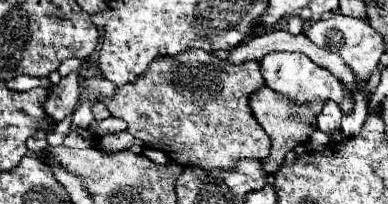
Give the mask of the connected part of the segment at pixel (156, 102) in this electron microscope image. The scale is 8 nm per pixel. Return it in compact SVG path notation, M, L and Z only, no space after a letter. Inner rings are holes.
M203 50L159 58L135 84L117 88L117 94L105 102L109 112L125 120L127 132L149 148L163 150L177 164L195 164L205 170L229 170L241 158L263 160L269 154L271 140L255 122L249 108L249 94L265 86L259 62L241 66L229 64Z

